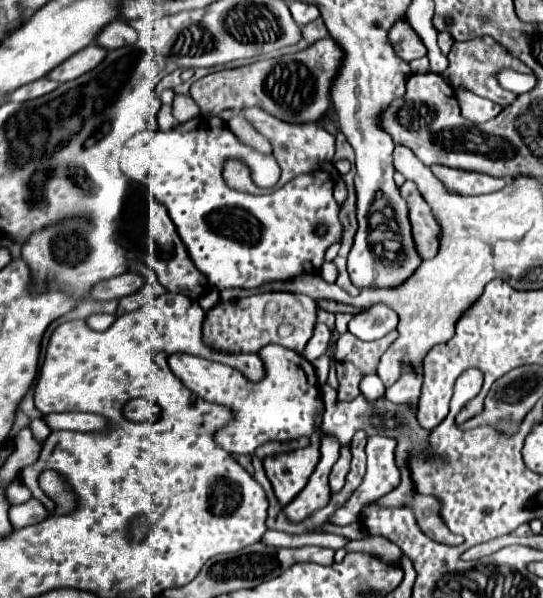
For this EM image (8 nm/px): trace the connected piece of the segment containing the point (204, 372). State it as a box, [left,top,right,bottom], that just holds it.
[168,346,324,454]

